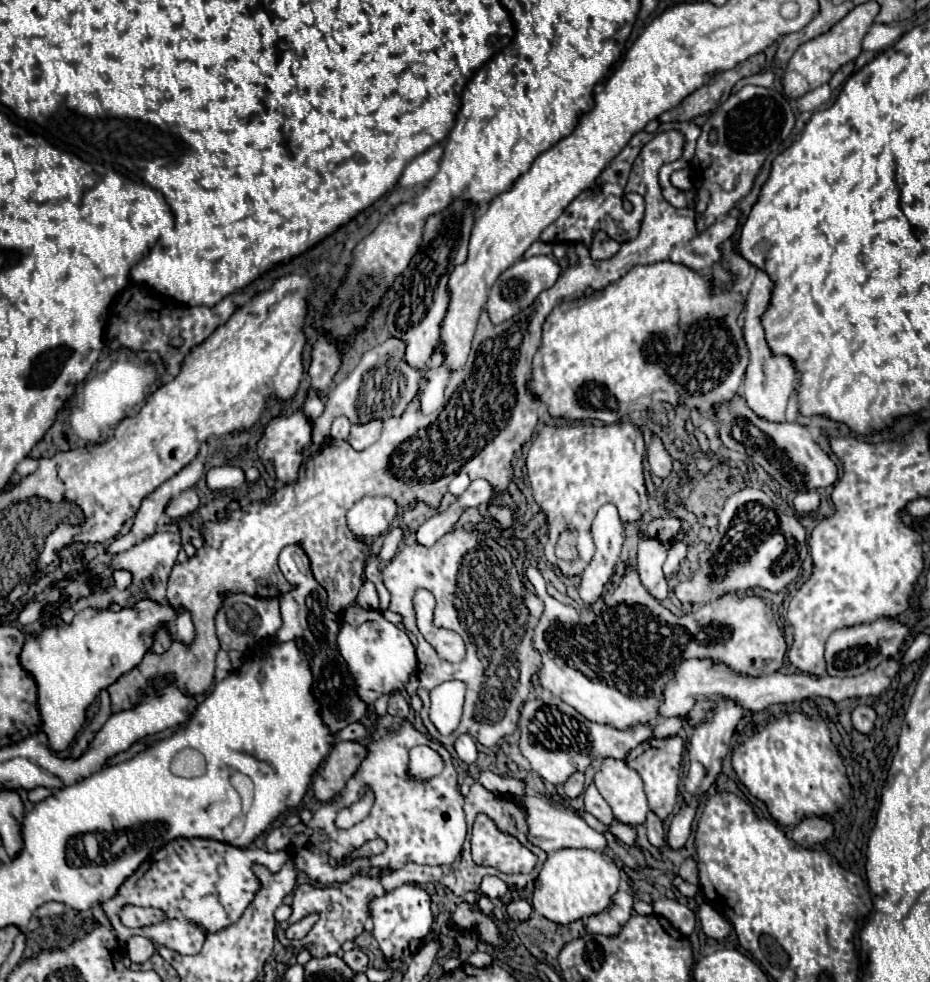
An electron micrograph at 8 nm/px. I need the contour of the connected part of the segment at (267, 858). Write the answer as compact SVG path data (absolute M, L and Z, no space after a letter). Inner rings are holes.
M178 838L150 854L144 864L120 886L118 894L102 902L102 910L106 912L116 938L122 942L140 934L150 938L156 946L166 946L178 954L198 954L206 938L204 930L218 932L234 924L260 890L260 880L254 876L252 864L260 862L270 872L278 872L288 858L290 856L284 850L266 852L260 848L236 848L210 838ZM124 904L160 908L168 920L150 928L126 928L118 918L118 910ZM186 918L196 918L204 930L188 924Z

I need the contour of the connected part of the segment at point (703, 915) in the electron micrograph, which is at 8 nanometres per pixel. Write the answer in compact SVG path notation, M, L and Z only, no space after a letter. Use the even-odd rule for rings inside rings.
M700 904L698 906L698 918L700 918L700 924L702 924L702 930L708 938L716 938L716 940L722 940L730 934L732 930L732 924L728 922L726 916L722 916L716 908L712 908L710 904Z

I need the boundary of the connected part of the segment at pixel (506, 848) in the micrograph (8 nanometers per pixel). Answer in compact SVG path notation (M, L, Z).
M478 814L472 828L472 860L478 866L492 866L504 874L528 874L536 866L538 856L500 830L492 818Z

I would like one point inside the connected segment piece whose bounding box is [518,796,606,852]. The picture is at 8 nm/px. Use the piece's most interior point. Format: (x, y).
(551, 828)

